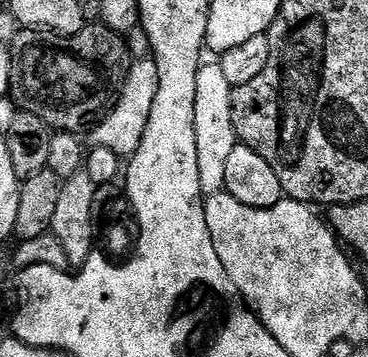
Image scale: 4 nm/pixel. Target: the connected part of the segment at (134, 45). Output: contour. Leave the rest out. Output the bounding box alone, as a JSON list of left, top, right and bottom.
[93,25,159,159]

